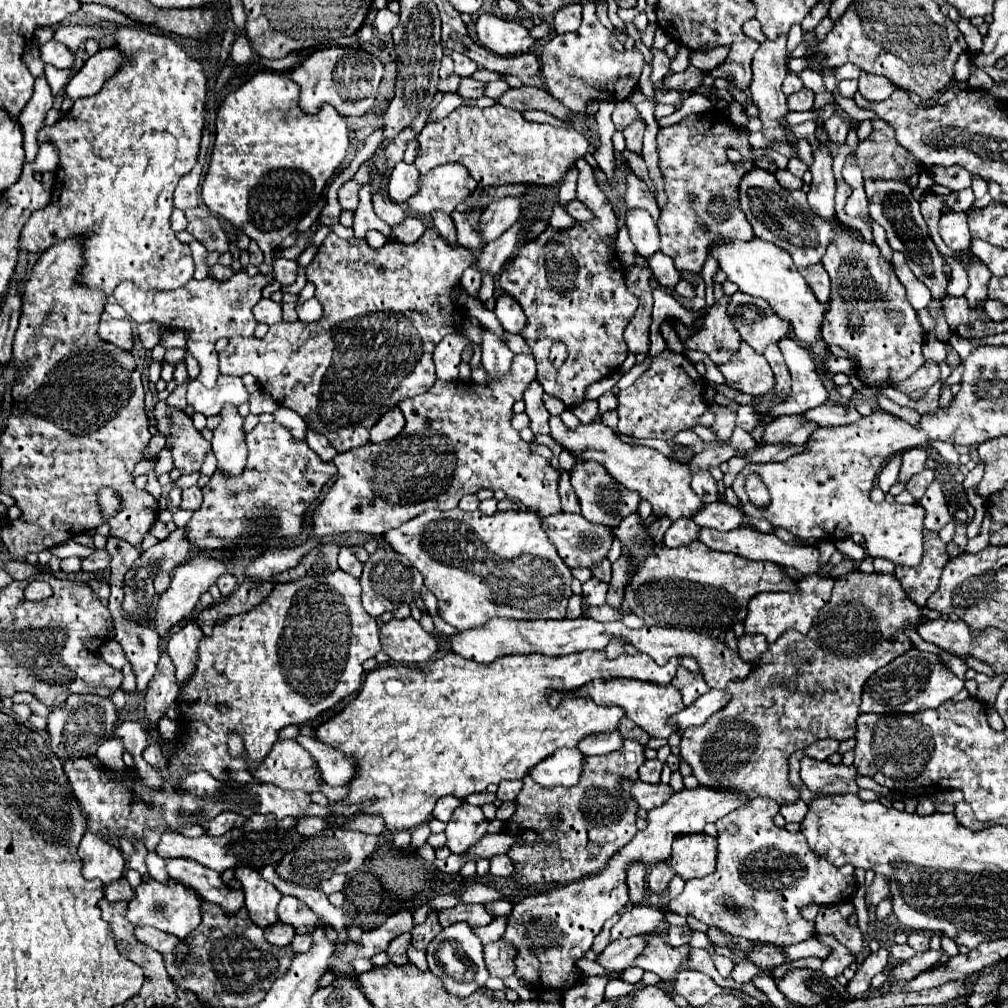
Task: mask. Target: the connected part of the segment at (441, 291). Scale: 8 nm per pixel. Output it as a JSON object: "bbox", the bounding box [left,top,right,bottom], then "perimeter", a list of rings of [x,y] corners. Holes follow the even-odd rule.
{"bbox":[219,229,473,451],"perimeter":[[[427,229],[421,239],[413,245],[403,245],[399,241],[389,241],[385,243],[381,249],[371,249],[367,245],[363,245],[363,239],[341,239],[337,237],[335,233],[329,233],[327,239],[323,241],[323,245],[319,247],[315,259],[309,263],[307,267],[307,279],[319,287],[317,289],[317,295],[319,291],[323,289],[325,296],[315,296],[317,300],[325,306],[325,315],[321,317],[321,321],[317,323],[303,323],[303,321],[295,321],[295,323],[279,323],[279,327],[271,327],[269,333],[263,337],[263,339],[255,339],[255,337],[231,337],[229,339],[229,345],[225,351],[219,353],[219,365],[221,365],[222,375],[234,375],[242,377],[245,374],[251,374],[253,377],[257,377],[261,389],[281,405],[281,407],[289,407],[293,409],[295,413],[299,413],[305,421],[325,421],[325,423],[331,423],[331,445],[337,447],[339,451],[349,451],[353,447],[361,447],[361,445],[367,445],[369,443],[369,429],[387,413],[391,411],[401,399],[407,399],[407,397],[415,397],[415,395],[421,395],[425,391],[429,391],[437,379],[435,375],[435,365],[433,365],[433,349],[435,345],[449,333],[459,333],[459,323],[457,321],[463,321],[465,319],[465,313],[461,313],[461,309],[455,305],[455,301],[451,299],[451,289],[457,287],[463,271],[467,267],[473,265],[473,251],[467,249],[467,247],[461,247],[461,245],[447,245],[441,235],[435,231],[435,229]],[[379,267],[385,269],[385,273],[379,271]]]}

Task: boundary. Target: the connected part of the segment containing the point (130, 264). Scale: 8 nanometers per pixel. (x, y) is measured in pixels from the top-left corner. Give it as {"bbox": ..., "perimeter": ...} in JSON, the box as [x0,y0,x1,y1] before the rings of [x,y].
{"bbox":[21,27,207,295],"perimeter":[[[117,27],[115,29],[115,47],[121,51],[123,61],[119,65],[119,69],[115,71],[115,75],[111,75],[107,79],[107,83],[103,83],[101,91],[93,97],[87,99],[77,99],[73,105],[73,111],[69,109],[63,119],[59,119],[59,123],[51,125],[51,127],[43,127],[43,131],[39,131],[39,141],[53,141],[53,145],[59,151],[59,169],[57,169],[57,177],[53,183],[53,191],[51,191],[51,203],[45,209],[35,211],[27,225],[21,231],[21,247],[27,251],[45,251],[47,247],[55,245],[57,241],[63,241],[65,237],[71,235],[87,235],[87,241],[83,243],[85,247],[85,267],[81,271],[81,283],[85,283],[87,287],[99,287],[103,289],[107,295],[113,295],[113,289],[121,283],[121,281],[135,281],[141,289],[145,291],[161,291],[161,289],[175,289],[175,287],[183,287],[191,277],[193,277],[193,259],[191,259],[191,251],[187,245],[183,245],[177,237],[175,231],[169,225],[169,217],[173,211],[173,191],[179,183],[179,179],[183,175],[187,175],[195,163],[197,163],[197,153],[199,153],[199,141],[201,141],[201,133],[203,133],[203,123],[205,123],[205,99],[207,99],[207,79],[203,73],[201,63],[197,63],[197,59],[193,59],[191,55],[187,55],[179,45],[173,45],[173,41],[169,37],[157,37],[153,33],[147,33],[143,29],[135,29],[135,27]]]}

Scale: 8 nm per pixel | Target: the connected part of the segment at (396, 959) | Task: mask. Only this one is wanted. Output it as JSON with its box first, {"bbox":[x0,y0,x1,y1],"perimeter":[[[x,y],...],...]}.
{"bbox":[387,933,411,965],"perimeter":[[[401,933],[399,937],[395,937],[395,939],[389,943],[387,955],[389,955],[389,959],[391,959],[395,965],[403,965],[403,963],[409,961],[409,959],[407,959],[407,953],[405,953],[405,949],[407,949],[409,943],[411,943],[411,933]]]}

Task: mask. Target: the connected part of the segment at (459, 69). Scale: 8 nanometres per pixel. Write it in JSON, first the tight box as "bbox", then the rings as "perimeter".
{"bbox":[451,53,477,77],"perimeter":[[[457,53],[457,55],[451,55],[451,59],[455,61],[455,73],[459,77],[471,77],[477,71],[477,63],[471,61],[467,55]]]}

